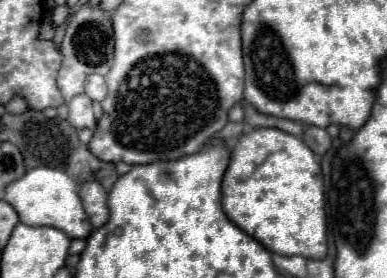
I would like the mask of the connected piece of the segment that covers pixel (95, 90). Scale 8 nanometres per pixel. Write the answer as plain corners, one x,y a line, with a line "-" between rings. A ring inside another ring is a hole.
91,74
85,82
85,94
95,100
95,102
101,102
105,96
107,96
107,84
105,84
105,78
99,76
99,74

